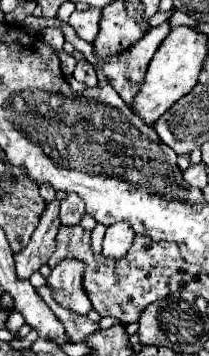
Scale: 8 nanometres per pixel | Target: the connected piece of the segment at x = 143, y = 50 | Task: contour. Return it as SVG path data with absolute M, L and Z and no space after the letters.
M56 17L53 18L41 18L40 19L43 25L43 28L46 27L56 27L60 28L62 32L64 32L64 36L66 38L70 38L70 42L76 46L76 50L83 53L87 61L95 68L99 68L104 70L104 74L108 76L108 80L110 80L110 84L112 84L112 88L120 94L120 98L128 104L128 106L132 106L132 102L134 102L134 98L136 98L136 94L138 94L138 90L142 88L142 82L144 82L144 76L146 76L146 70L148 70L148 64L150 64L150 60L152 60L152 56L154 56L154 52L158 50L158 46L160 46L160 42L166 38L166 34L170 32L170 26L168 26L168 22L164 22L164 24L160 24L160 26L156 26L156 28L152 28L138 44L134 44L134 48L130 48L130 52L126 52L126 56L118 56L118 60L106 60L106 64L102 64L102 62L98 62L98 60L94 60L94 50L92 43L88 43L84 40L80 40L76 34L74 34L74 30L70 28L70 24L68 22L62 22L62 20L58 20Z

